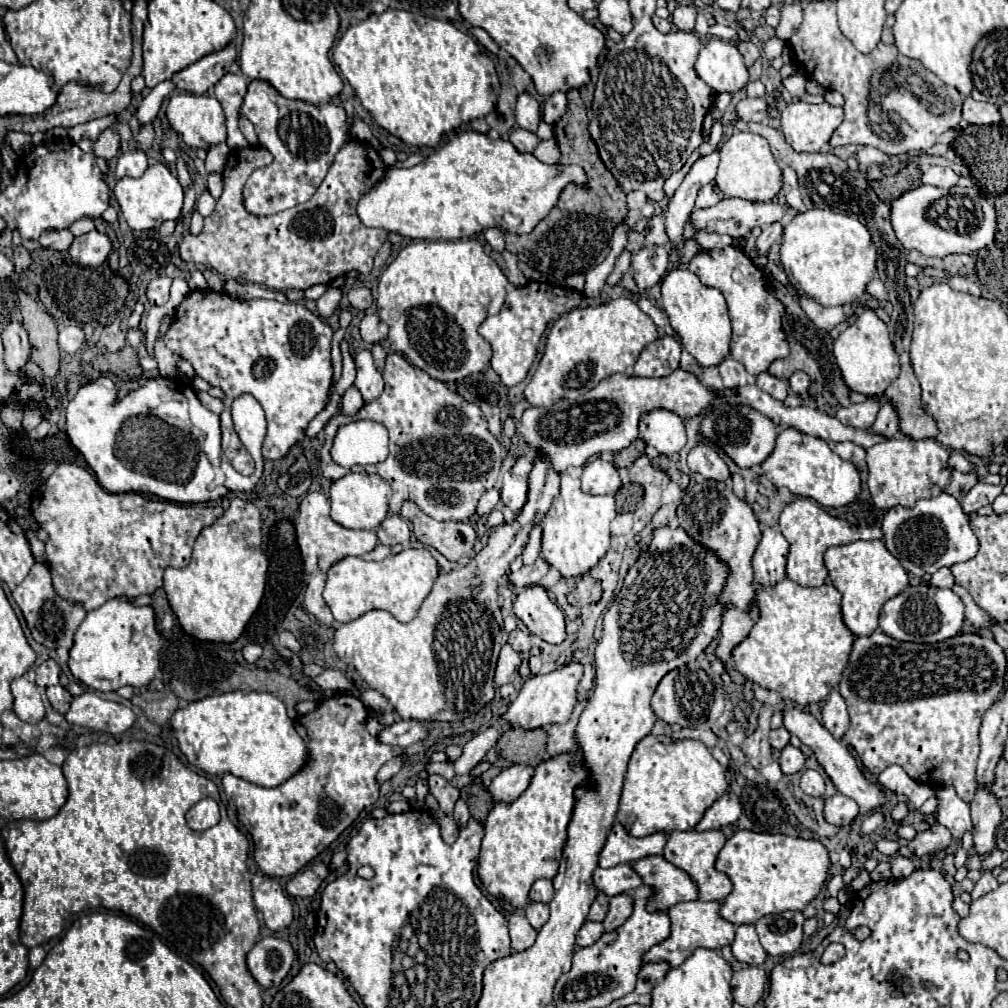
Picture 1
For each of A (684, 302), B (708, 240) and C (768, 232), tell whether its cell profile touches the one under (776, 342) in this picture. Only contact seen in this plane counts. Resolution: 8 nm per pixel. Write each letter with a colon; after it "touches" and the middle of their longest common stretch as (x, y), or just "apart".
A: touches (725, 303)
B: touches (718, 248)
C: touches (758, 265)

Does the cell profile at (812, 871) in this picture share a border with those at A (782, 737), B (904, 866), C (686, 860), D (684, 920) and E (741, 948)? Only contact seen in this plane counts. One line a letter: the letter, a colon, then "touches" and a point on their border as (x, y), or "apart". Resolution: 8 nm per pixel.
A: apart
B: apart
C: touches (723, 871)
D: touches (725, 918)
E: touches (745, 924)

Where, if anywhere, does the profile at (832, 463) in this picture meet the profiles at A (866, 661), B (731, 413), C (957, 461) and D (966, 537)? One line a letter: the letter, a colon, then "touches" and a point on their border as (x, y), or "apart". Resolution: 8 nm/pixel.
A: apart
B: touches (772, 449)
C: apart
D: apart

